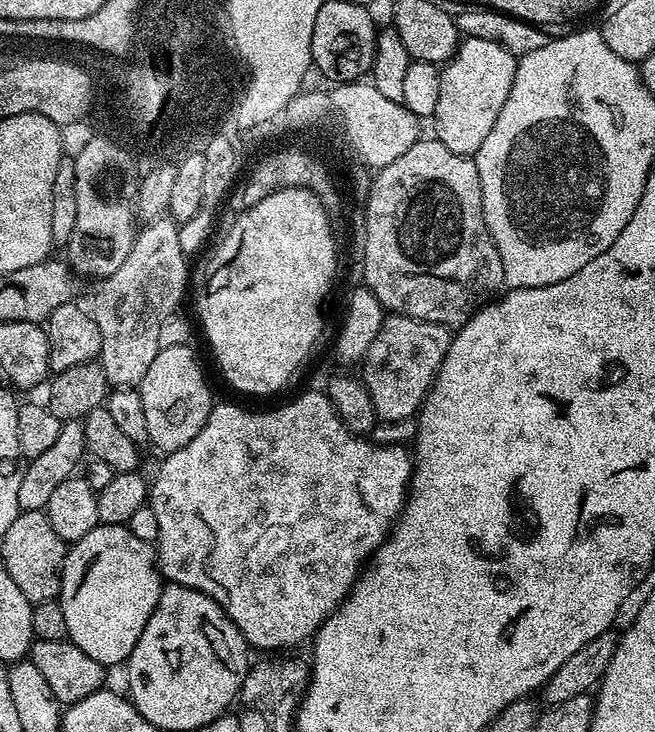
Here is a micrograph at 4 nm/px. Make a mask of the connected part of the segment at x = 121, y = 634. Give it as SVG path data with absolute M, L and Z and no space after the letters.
M97 524L94 530L90 530L90 534L82 534L82 538L71 541L64 554L58 599L62 614L66 617L68 639L86 650L94 662L105 666L123 665L134 646L138 646L138 638L142 638L142 630L146 630L146 622L150 622L154 606L158 606L161 587L158 552L153 545L142 542L142 538L137 538L123 524Z

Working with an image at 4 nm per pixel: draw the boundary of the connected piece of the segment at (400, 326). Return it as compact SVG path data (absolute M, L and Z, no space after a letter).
M389 315L362 361L362 379L381 421L413 419L419 413L452 345L453 333L434 322Z

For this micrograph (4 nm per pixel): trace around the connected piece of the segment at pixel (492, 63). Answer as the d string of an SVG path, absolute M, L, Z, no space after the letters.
M469 36L461 39L460 47L452 59L443 65L440 73L438 106L434 117L435 139L440 140L446 150L475 157L490 130L494 130L494 122L510 94L510 86L514 86L516 61L517 57L510 50L498 46L498 42L486 42L486 38Z

